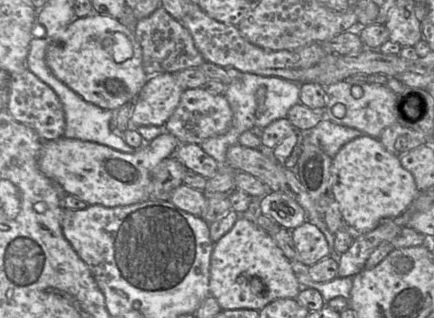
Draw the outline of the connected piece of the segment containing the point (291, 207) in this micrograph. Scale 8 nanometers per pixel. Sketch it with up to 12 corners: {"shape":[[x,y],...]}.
{"shape":[[281,191],[261,198],[260,212],[287,230],[306,221],[304,209]]}

